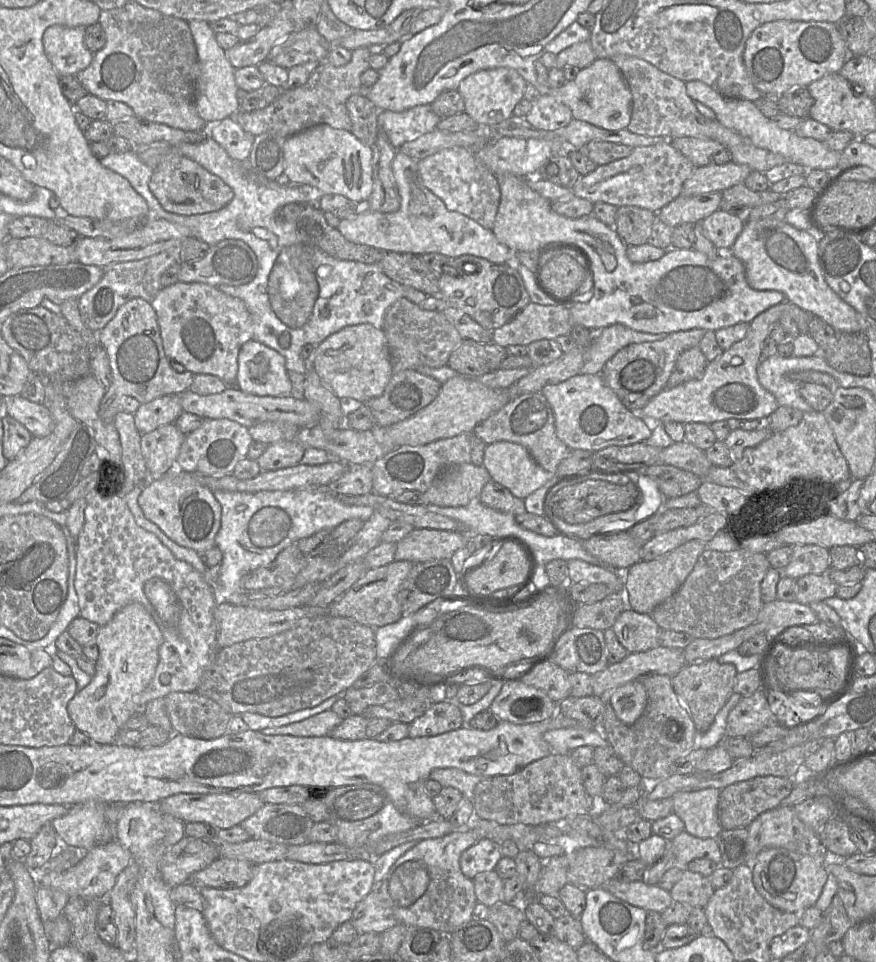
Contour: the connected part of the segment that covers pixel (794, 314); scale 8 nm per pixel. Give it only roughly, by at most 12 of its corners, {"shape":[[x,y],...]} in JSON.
{"shape":[[788,301],[757,315],[702,376],[665,388],[638,411],[651,423],[711,425],[768,418],[779,407],[758,381],[762,344]]}

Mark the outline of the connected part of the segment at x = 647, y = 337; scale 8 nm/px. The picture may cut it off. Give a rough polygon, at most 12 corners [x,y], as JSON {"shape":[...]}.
{"shape":[[622,324],[592,332],[580,374],[601,374],[606,362],[630,344],[668,335]]}

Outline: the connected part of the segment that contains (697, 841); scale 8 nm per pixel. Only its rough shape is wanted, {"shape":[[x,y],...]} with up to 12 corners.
{"shape":[[685,830],[671,840],[676,867],[695,859],[721,865],[715,839]]}

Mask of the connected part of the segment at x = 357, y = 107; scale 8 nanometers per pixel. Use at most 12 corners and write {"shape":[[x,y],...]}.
{"shape":[[354,94],[346,107],[351,130],[362,143],[376,142],[381,110]]}

